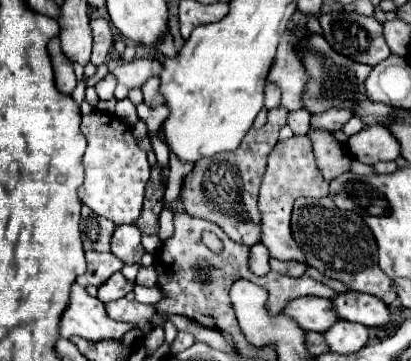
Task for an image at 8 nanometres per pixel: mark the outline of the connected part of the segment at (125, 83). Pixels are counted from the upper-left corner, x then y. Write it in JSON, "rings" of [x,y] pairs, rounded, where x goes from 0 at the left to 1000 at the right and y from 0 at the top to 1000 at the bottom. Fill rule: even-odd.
{"rings":[[[324,163],[324,169],[304,169],[294,180],[285,180],[275,191],[275,208],[285,213],[285,247],[280,247],[280,274],[304,274],[309,258],[328,241],[343,235],[343,213],[367,213],[367,208],[387,208],[397,197],[397,175],[377,169],[377,163]]]}

